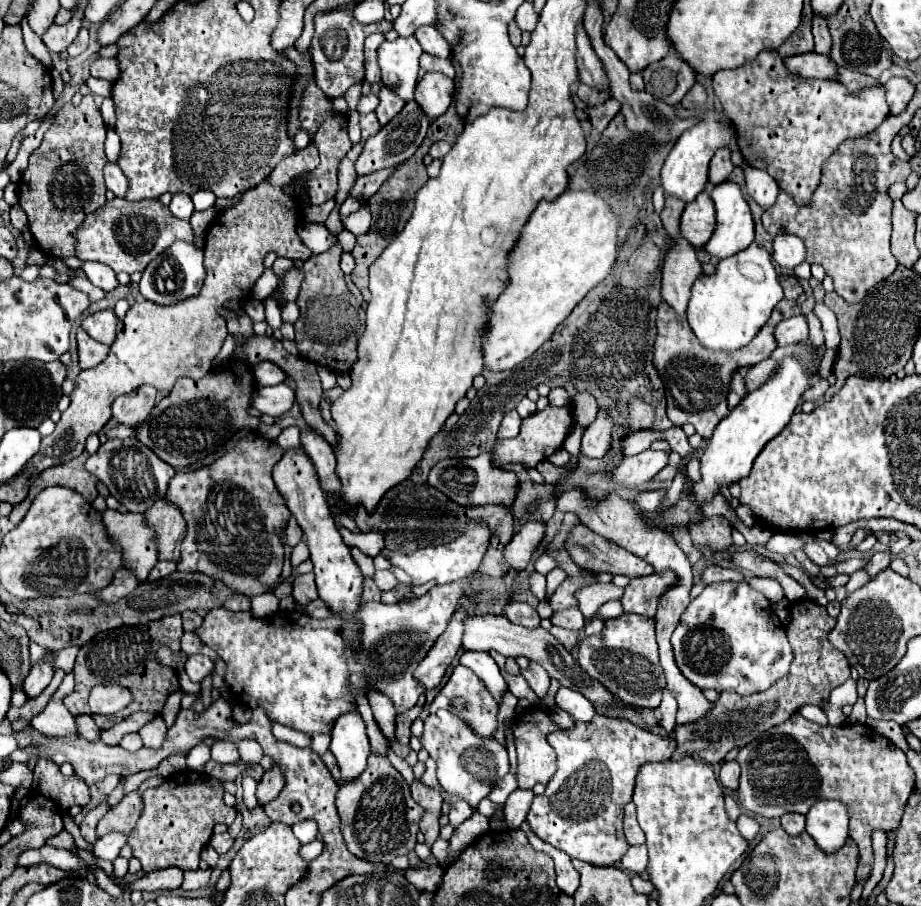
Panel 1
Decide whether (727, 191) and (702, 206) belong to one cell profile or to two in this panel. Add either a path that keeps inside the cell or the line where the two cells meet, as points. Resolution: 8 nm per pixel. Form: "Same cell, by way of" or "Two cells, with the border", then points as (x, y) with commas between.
Two cells, with the border (703, 248), (712, 237), (717, 224), (715, 204), (710, 196), (710, 188)

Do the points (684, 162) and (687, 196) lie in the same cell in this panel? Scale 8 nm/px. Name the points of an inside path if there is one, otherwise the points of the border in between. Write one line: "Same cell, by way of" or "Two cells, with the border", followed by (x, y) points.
Same cell, by way of (689, 177)

